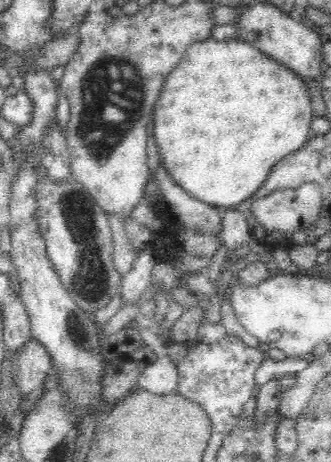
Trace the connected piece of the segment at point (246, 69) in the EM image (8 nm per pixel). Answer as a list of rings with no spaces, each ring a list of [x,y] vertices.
[[[208,38],[204,41],[195,42],[187,47],[185,56],[173,67],[169,74],[163,89],[161,98],[155,104],[155,118],[153,118],[153,138],[157,144],[158,158],[161,158],[161,164],[165,170],[185,189],[190,196],[211,204],[221,210],[235,208],[235,204],[242,204],[245,200],[253,197],[259,187],[269,176],[271,169],[278,160],[281,160],[286,154],[299,150],[303,144],[312,136],[310,126],[315,115],[311,109],[311,100],[307,85],[300,77],[291,73],[286,67],[273,61],[266,54],[263,54],[257,47],[245,41],[229,39],[227,41],[215,40]]]

